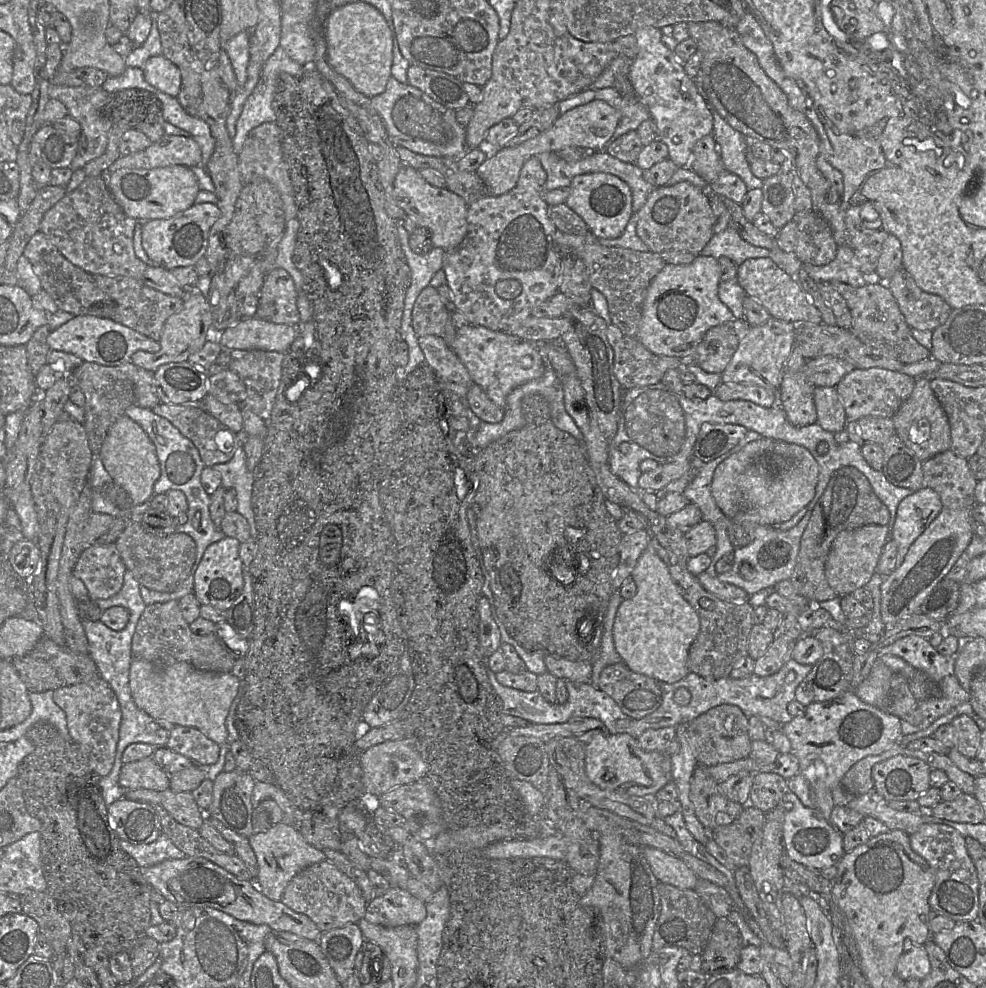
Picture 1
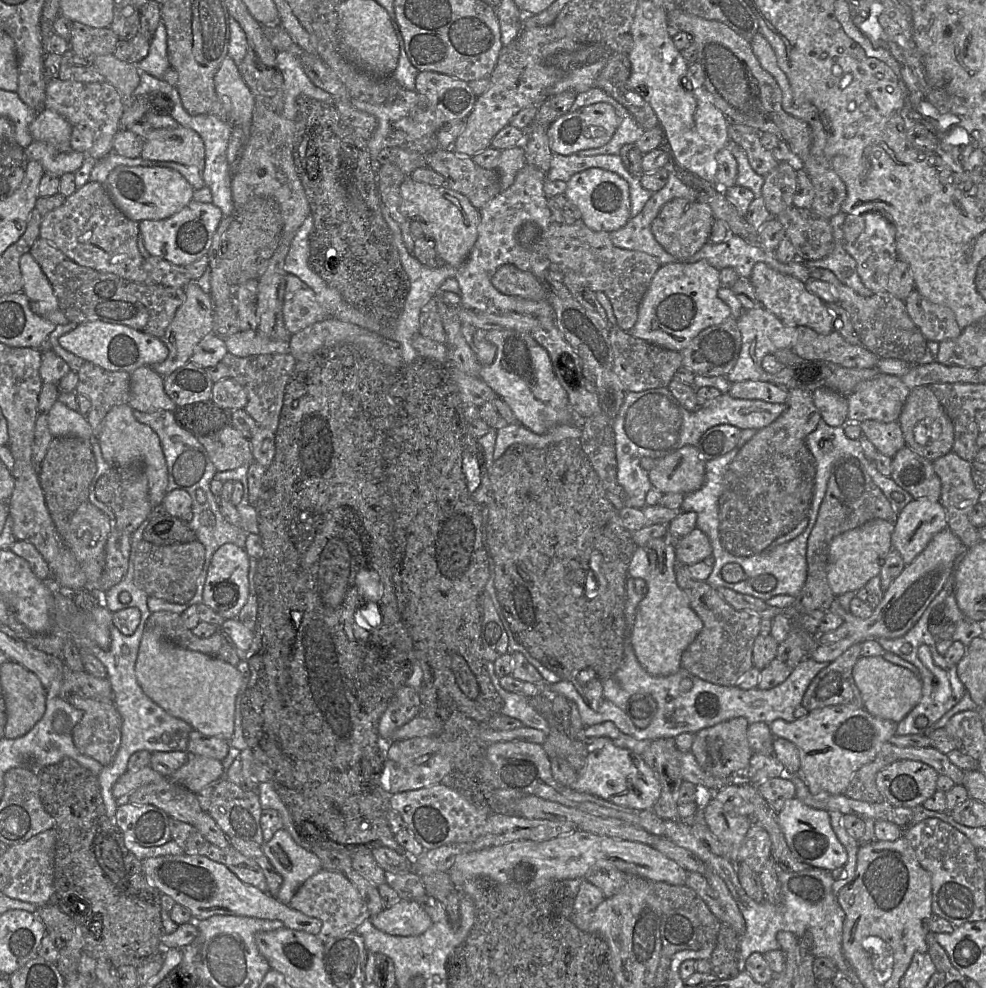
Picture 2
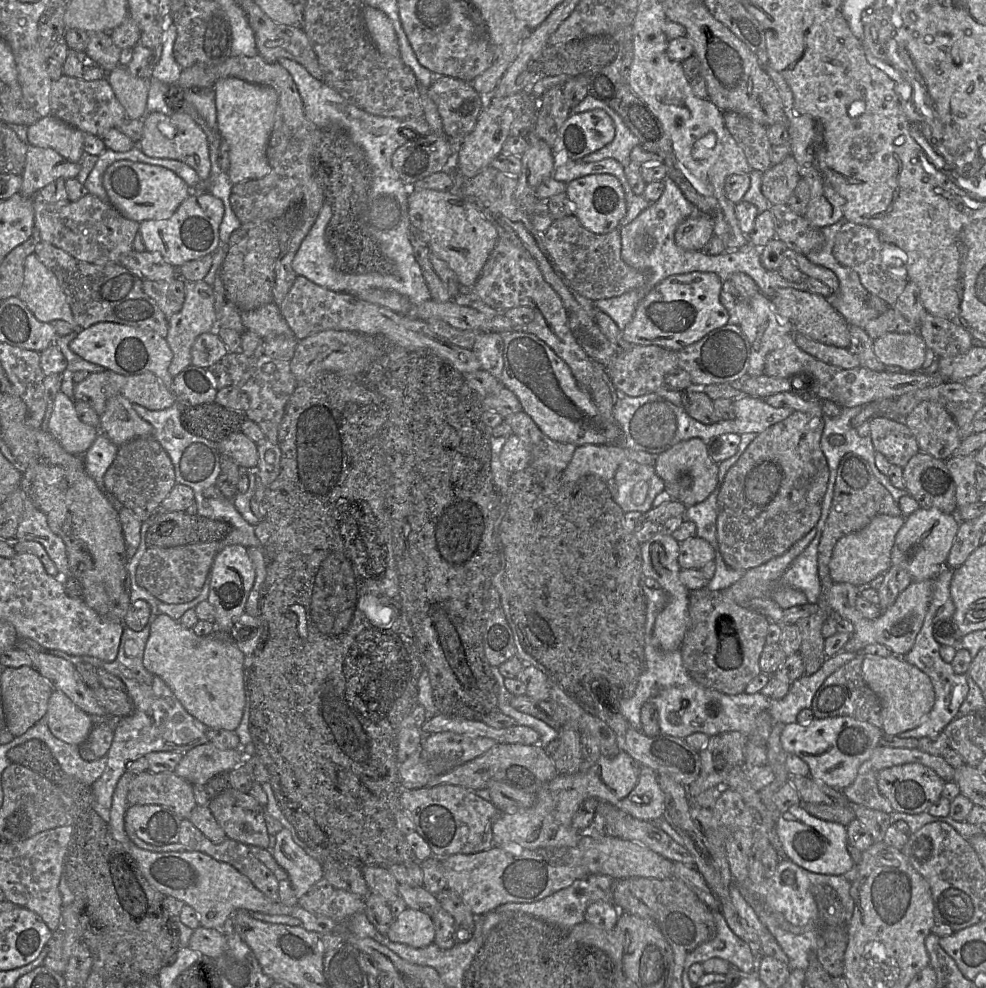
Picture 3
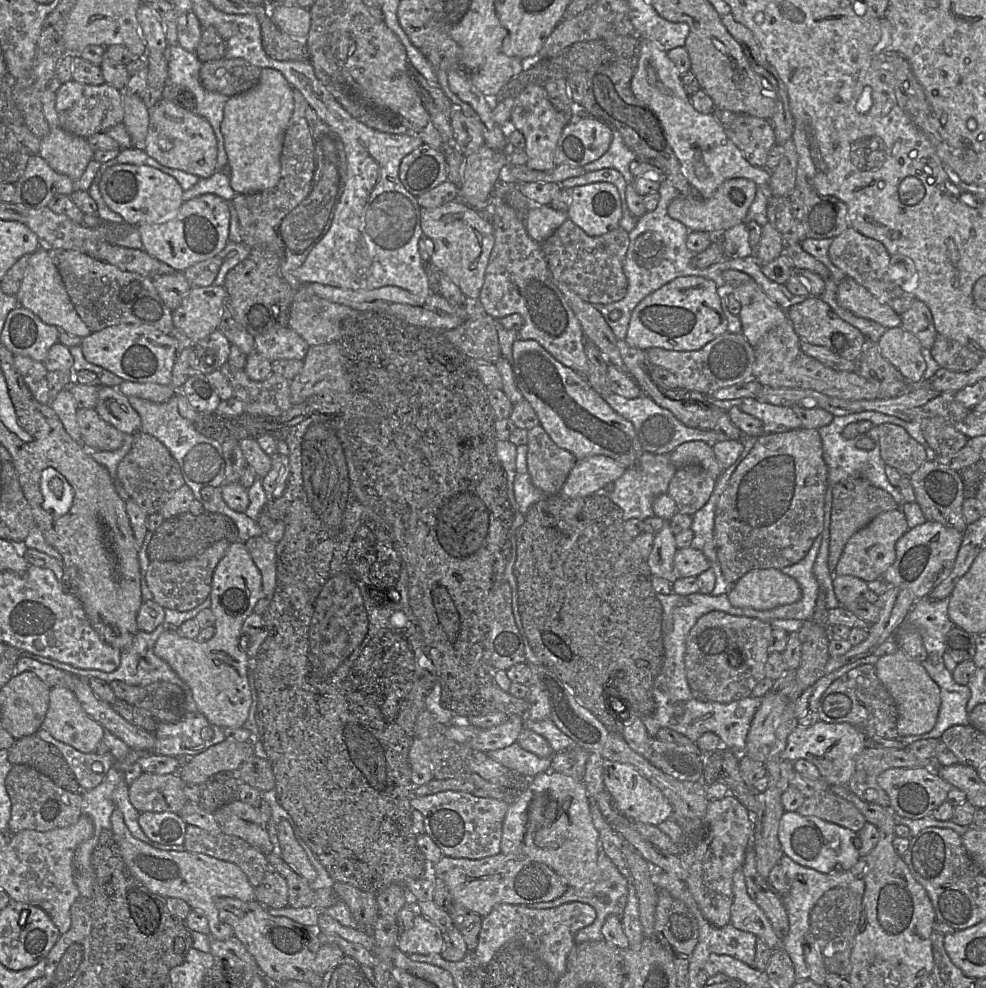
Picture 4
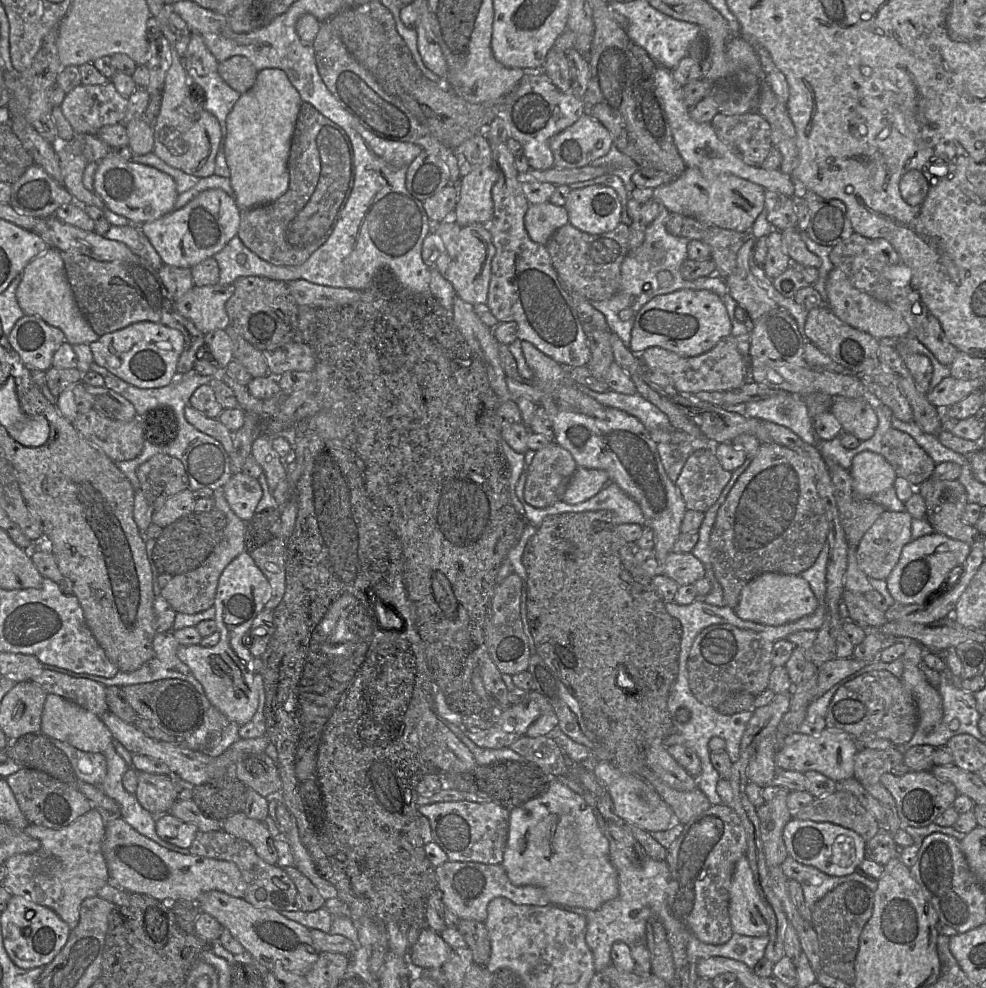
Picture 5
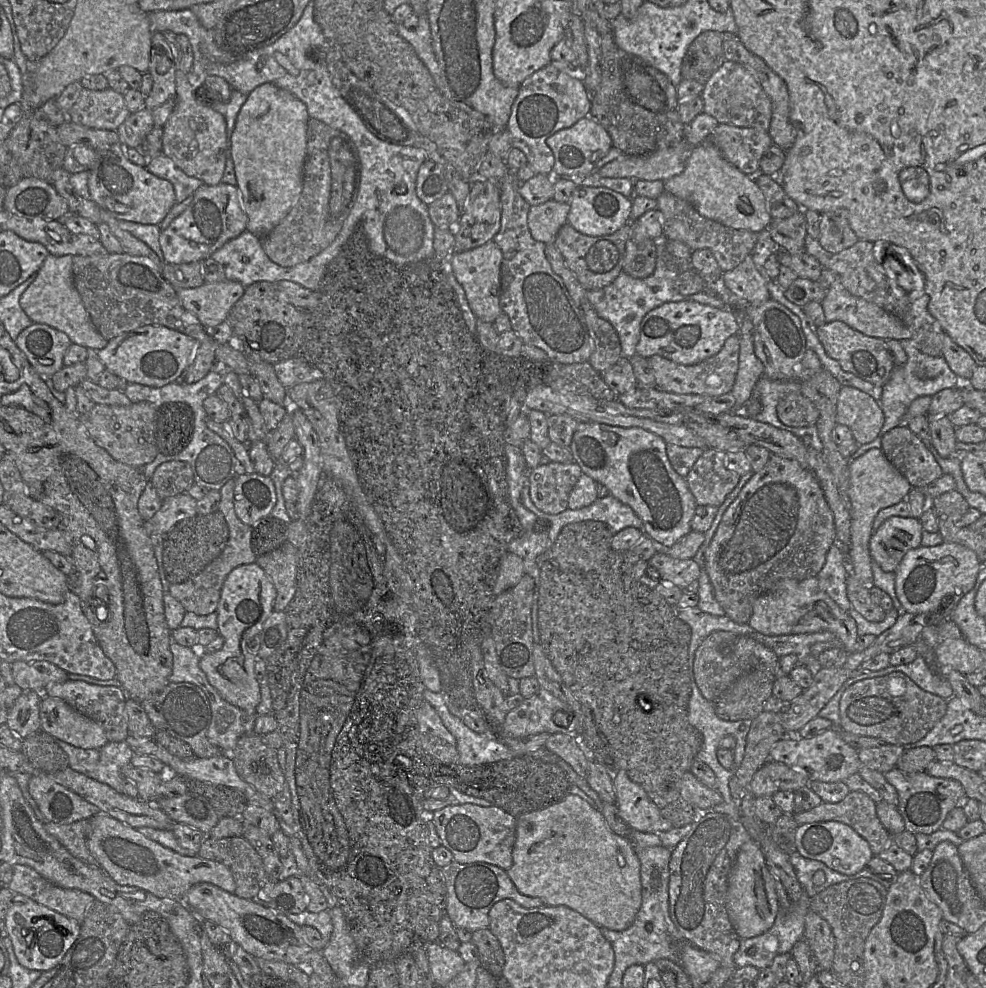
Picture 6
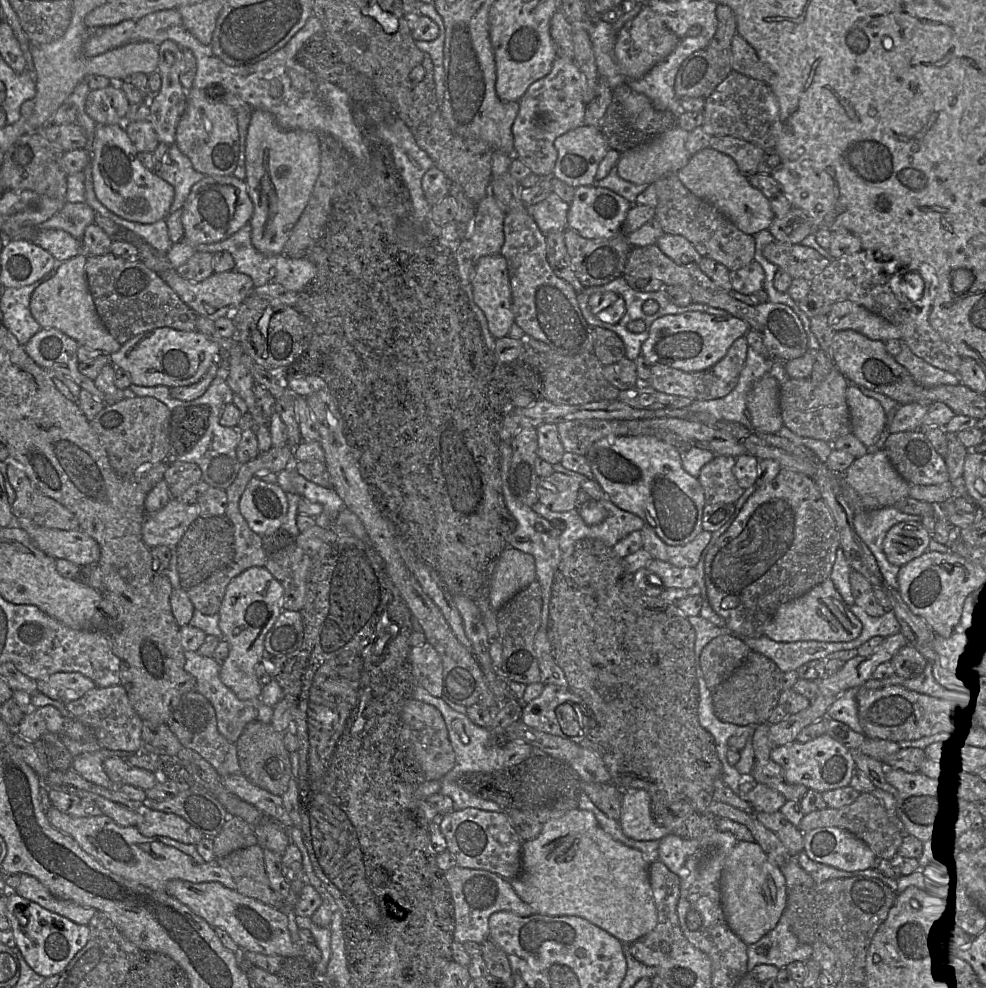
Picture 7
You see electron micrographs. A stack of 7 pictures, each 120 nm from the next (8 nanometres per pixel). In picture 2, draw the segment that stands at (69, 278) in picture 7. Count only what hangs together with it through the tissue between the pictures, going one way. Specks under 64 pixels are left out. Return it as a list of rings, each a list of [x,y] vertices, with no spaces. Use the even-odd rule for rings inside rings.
[[[30,252],[20,257],[20,269],[23,278],[23,293],[30,302],[31,310],[44,317],[58,310],[59,304],[52,285]]]

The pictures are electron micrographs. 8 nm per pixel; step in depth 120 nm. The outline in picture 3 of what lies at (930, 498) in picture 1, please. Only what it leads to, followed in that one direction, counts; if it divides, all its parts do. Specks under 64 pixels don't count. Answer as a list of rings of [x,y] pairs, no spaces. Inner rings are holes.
[[[920,507],[905,518],[903,526],[897,532],[891,552],[891,564],[907,571],[912,581],[934,580],[947,565],[960,522],[956,514]]]

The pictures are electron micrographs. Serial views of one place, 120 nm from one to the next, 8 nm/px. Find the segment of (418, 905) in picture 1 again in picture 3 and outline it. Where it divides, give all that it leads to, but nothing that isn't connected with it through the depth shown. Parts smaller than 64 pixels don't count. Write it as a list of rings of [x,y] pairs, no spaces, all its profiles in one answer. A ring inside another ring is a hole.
[[[407,907],[398,917],[394,918],[387,937],[397,943],[414,948],[423,948],[435,940],[433,919],[428,914]]]

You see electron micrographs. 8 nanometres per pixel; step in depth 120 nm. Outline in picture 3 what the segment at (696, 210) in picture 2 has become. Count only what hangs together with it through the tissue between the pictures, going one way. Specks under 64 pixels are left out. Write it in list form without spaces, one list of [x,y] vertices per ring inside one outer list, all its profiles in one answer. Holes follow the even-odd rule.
[[[698,214],[685,219],[678,226],[675,242],[683,250],[701,251],[713,236],[713,218]]]

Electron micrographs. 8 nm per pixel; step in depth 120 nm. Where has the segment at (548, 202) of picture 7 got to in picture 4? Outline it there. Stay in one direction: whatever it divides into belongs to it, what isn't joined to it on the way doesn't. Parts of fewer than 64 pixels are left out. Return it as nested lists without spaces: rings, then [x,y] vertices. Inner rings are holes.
[[[532,205],[525,216],[525,228],[535,242],[542,244],[567,219],[566,212],[556,211],[549,205]]]

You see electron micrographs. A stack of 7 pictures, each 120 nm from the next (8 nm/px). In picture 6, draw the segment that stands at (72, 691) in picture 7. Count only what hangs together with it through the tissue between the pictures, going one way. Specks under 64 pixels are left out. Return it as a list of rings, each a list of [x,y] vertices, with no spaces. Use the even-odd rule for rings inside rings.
[[[15,661],[11,669],[15,684],[23,691],[43,692],[47,684],[69,679],[65,670],[47,661]]]

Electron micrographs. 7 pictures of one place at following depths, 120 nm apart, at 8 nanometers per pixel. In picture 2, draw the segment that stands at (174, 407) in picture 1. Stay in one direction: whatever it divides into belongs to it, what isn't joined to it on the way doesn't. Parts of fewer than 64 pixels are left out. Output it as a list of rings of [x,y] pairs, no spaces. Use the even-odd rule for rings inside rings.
[[[232,425],[196,439],[205,447],[217,471],[249,466],[253,461],[250,441]]]

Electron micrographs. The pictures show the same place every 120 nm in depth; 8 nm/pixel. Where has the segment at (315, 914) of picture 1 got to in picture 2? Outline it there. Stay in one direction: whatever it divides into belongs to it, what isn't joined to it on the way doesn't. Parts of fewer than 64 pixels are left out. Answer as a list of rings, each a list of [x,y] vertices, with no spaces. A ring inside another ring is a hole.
[[[323,868],[298,888],[289,902],[289,906],[322,922],[321,930],[317,936],[323,943],[355,931],[359,925],[371,917],[357,888],[345,874]]]

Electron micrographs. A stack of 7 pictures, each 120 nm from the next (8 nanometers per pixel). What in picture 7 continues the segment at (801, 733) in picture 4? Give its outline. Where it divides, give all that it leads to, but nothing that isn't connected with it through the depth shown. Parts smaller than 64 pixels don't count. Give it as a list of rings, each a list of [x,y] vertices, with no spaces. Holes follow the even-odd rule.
[[[827,733],[807,742],[793,741],[774,746],[770,758],[781,766],[785,781],[802,784],[820,793],[848,786],[856,768],[854,752]]]

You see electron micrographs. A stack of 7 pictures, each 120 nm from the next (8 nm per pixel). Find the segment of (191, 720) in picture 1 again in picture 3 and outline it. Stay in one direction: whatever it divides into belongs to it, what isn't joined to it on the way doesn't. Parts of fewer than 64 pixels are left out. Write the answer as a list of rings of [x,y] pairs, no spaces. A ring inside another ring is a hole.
[[[159,614],[150,627],[143,652],[143,666],[160,677],[186,711],[209,729],[235,731],[243,717],[245,696],[245,655],[235,642],[198,636],[167,615]]]

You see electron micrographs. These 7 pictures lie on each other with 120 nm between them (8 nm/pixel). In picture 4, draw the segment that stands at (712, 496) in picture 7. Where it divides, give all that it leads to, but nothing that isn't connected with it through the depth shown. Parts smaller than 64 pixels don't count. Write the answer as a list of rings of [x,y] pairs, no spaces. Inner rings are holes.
[[[690,464],[678,468],[668,487],[679,512],[693,515],[702,508],[716,485],[717,478],[705,468]]]

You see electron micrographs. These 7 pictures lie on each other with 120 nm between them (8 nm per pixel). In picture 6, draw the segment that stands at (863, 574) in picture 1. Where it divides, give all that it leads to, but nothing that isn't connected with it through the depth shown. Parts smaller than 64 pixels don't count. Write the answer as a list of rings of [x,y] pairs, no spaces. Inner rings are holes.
[[[892,516],[872,534],[869,552],[884,572],[895,572],[904,555],[921,546],[923,527],[919,519]]]

